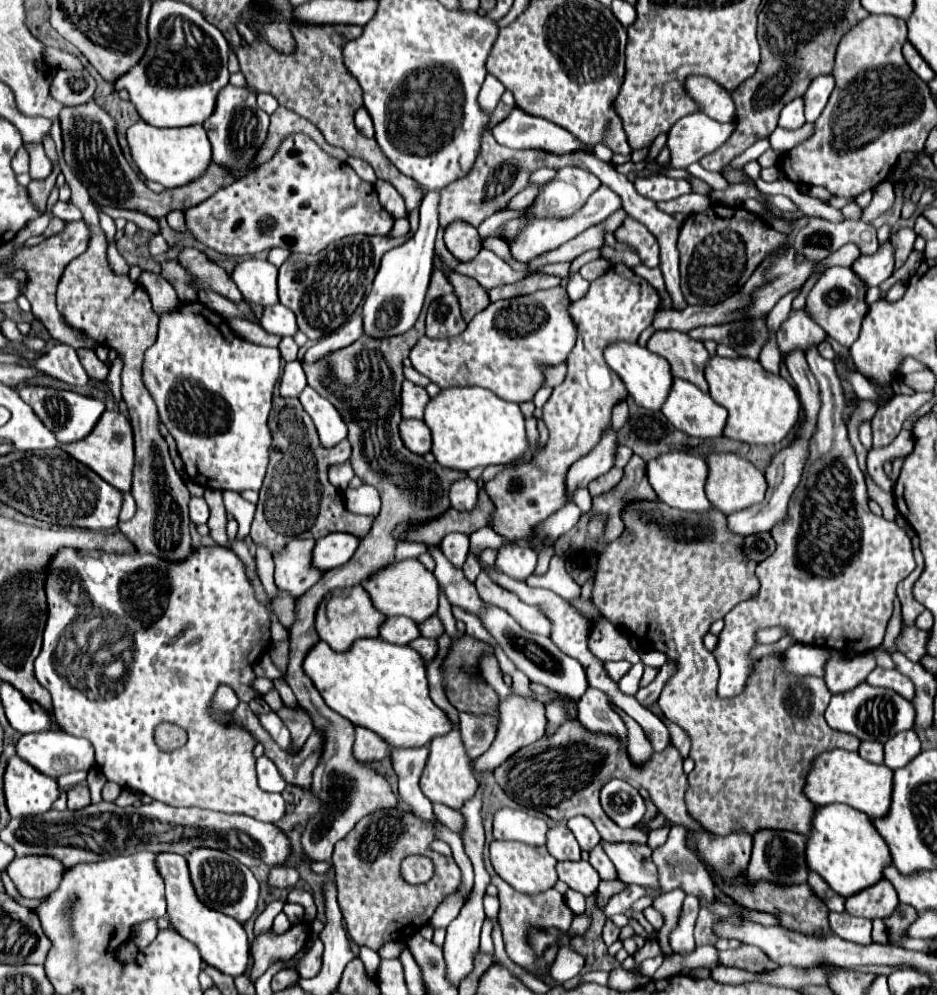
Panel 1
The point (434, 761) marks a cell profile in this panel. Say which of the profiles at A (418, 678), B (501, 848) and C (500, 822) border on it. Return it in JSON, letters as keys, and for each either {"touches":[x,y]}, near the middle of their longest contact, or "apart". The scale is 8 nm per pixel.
{"A":{"touches":[439,735]},"B":"apart","C":"apart"}

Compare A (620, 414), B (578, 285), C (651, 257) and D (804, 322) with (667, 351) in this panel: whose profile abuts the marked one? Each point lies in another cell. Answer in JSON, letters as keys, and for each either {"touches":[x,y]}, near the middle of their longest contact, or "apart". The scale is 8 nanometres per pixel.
{"A":"apart","B":"apart","C":"apart","D":"apart"}

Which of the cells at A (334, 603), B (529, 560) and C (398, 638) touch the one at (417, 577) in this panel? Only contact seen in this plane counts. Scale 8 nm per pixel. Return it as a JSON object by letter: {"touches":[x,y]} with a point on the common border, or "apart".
{"A":{"touches":[371,601]},"B":"apart","C":{"touches":[403,616]}}

